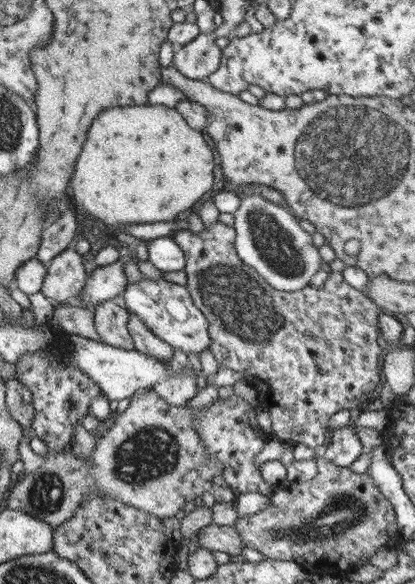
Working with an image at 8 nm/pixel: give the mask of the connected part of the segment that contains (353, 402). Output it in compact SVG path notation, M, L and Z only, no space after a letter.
M223 223L215 224L204 228L199 234L191 234L188 230L175 230L171 239L181 248L185 264L184 272L187 279L186 288L199 311L205 316L208 323L208 332L210 344L207 348L211 350L213 357L216 359L217 369L227 368L234 372L247 376L244 379L250 381L255 386L257 397L265 411L269 411L271 420L270 438L288 442L290 445L303 444L314 450L325 441L325 424L329 417L337 411L348 409L355 413L358 406L367 396L367 392L373 390L379 381L379 367L377 367L377 355L381 349L377 344L377 315L381 313L379 309L367 296L358 290L349 286L340 272L329 272L328 278L321 287L305 286L297 291L285 292L277 291L269 287L262 279L249 267L245 265L236 255L234 248L235 229L227 227Z

